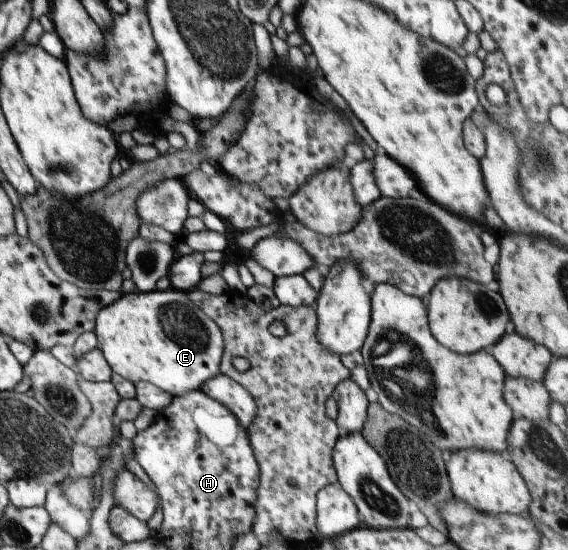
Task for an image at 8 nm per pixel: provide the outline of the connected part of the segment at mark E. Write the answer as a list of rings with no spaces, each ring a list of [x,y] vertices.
[[[169,289],[124,294],[115,303],[104,307],[95,320],[95,335],[100,343],[100,351],[113,373],[124,377],[134,385],[138,381],[152,383],[158,389],[170,393],[172,397],[186,395],[188,391],[200,391],[200,387],[220,375],[220,365],[224,353],[224,337],[214,319],[210,319],[198,305],[192,304],[188,292]]]

